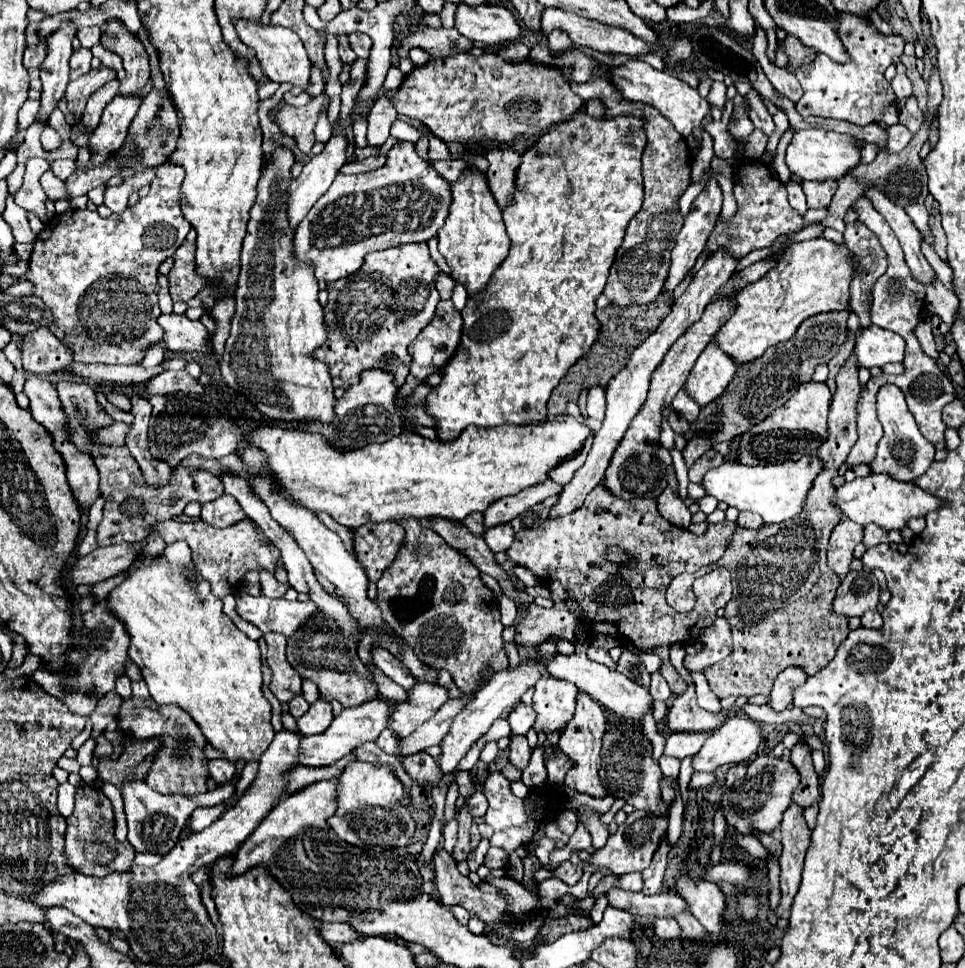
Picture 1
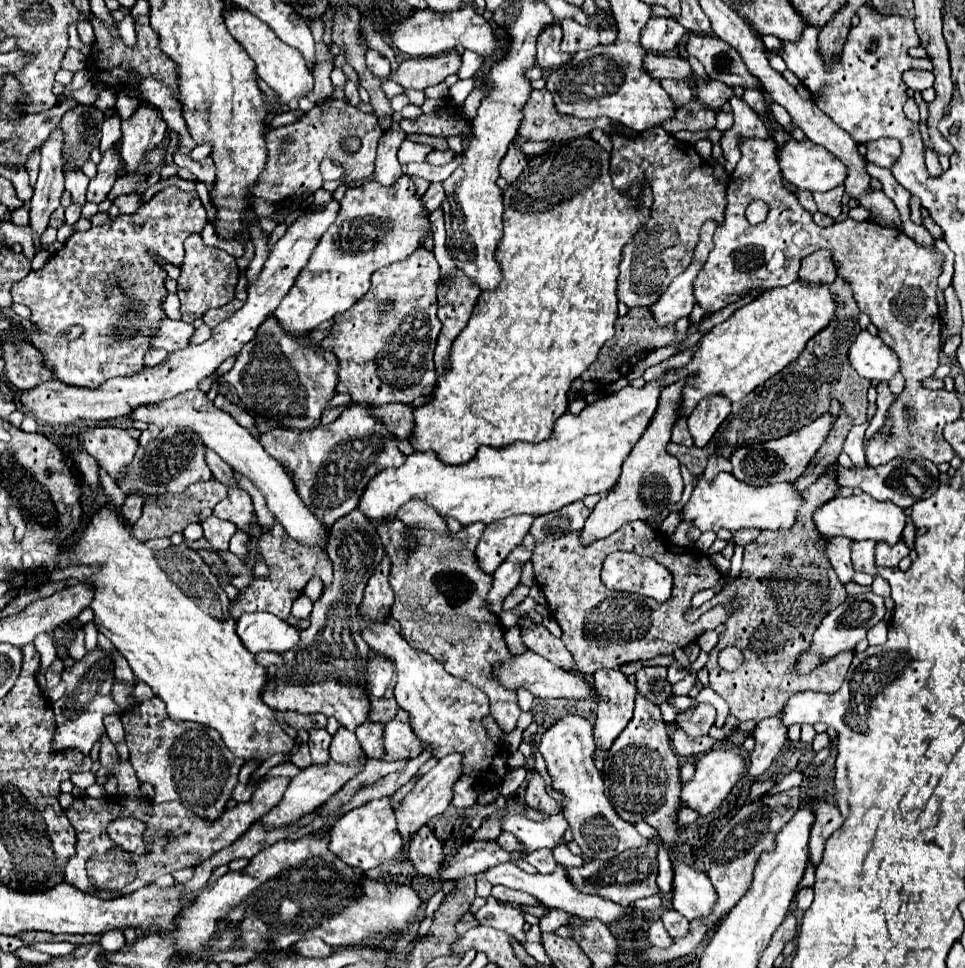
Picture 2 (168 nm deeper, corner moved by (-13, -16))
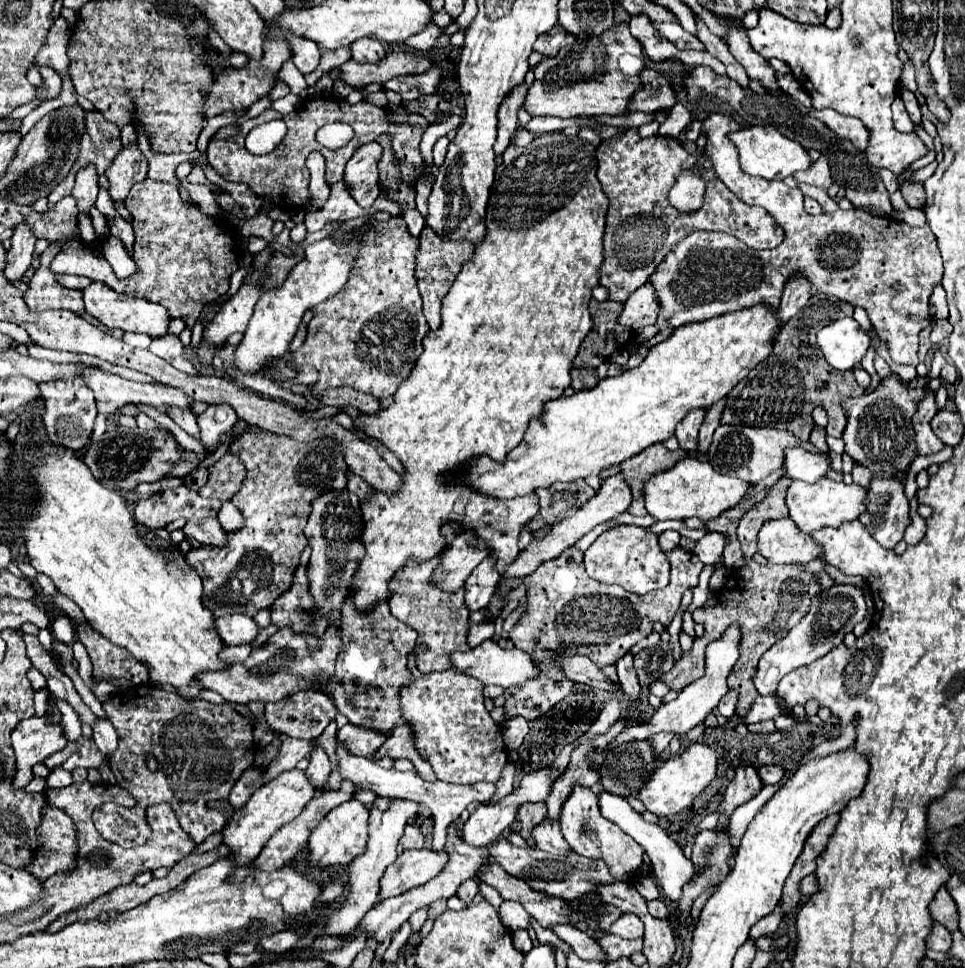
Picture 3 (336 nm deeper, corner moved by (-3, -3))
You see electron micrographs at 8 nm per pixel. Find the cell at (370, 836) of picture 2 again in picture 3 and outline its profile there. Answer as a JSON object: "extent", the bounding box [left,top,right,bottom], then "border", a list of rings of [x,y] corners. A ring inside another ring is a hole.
{"extent":[308,799,370,867],"border":[[[350,799],[342,805],[338,805],[336,809],[332,809],[320,821],[320,825],[312,831],[312,835],[308,839],[310,863],[314,867],[328,867],[328,865],[336,865],[336,863],[348,865],[352,859],[362,855],[366,841],[368,841],[368,817],[370,817],[370,811],[358,799]]]}

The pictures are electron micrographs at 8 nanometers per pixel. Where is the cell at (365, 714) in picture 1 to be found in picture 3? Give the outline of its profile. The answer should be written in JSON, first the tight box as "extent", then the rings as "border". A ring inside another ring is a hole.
{"extent":[222,769,316,865],"border":[[[300,769],[284,771],[276,779],[258,787],[254,791],[254,795],[248,799],[248,803],[232,815],[230,823],[224,829],[222,843],[230,845],[230,849],[236,853],[236,863],[246,865],[246,863],[254,861],[258,857],[258,853],[262,851],[262,847],[266,845],[266,841],[270,839],[270,835],[274,835],[282,825],[286,825],[288,821],[292,821],[294,817],[300,815],[304,805],[314,797],[314,791],[316,791],[316,787],[312,787],[312,783],[308,783],[308,777]]]}

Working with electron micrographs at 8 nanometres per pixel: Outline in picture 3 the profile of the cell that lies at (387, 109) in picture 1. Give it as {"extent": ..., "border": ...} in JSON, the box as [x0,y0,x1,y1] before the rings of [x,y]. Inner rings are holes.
{"extent":[344,141,382,207],"border":[[[372,141],[352,155],[346,165],[344,181],[352,185],[352,197],[360,203],[360,207],[372,207],[376,197],[380,195],[378,187],[378,161],[382,157],[382,147]]]}

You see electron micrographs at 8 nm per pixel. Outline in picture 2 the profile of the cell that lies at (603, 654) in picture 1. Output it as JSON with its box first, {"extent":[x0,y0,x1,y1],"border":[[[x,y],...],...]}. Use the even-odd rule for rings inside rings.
{"extent":[594,670,636,772],"border":[[[598,670],[594,672],[594,690],[596,690],[596,698],[598,698],[598,710],[596,710],[596,724],[594,724],[594,742],[596,742],[596,750],[594,750],[594,764],[598,768],[598,772],[602,772],[604,760],[606,760],[606,752],[610,750],[612,742],[616,740],[616,736],[626,728],[626,724],[630,722],[632,710],[634,710],[634,696],[636,696],[636,686],[628,682],[628,678],[618,670]]]}

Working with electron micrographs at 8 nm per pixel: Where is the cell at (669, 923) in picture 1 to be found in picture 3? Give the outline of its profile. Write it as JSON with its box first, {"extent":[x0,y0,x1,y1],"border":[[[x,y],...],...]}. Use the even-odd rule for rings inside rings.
{"extent":[608,913,644,939],"border":[[[624,913],[620,915],[620,919],[616,923],[612,923],[612,929],[608,929],[610,933],[616,933],[624,939],[638,939],[644,935],[644,923],[632,915],[632,913]]]}

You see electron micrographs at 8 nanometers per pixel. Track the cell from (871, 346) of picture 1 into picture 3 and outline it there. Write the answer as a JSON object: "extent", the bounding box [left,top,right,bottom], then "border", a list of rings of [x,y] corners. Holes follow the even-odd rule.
{"extent":[818,317,870,371],"border":[[[844,317],[818,331],[818,345],[830,367],[846,371],[864,359],[870,337],[852,317]]]}

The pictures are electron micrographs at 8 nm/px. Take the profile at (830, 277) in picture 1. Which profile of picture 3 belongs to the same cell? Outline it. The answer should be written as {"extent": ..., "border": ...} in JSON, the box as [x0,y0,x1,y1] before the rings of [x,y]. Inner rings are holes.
{"extent":[444,307,782,499],"border":[[[748,307],[744,311],[732,311],[728,315],[718,315],[716,319],[706,319],[704,323],[688,323],[688,327],[676,327],[676,331],[662,343],[654,345],[648,357],[640,363],[640,367],[628,369],[616,377],[606,377],[598,381],[592,389],[582,389],[570,397],[558,397],[544,403],[542,413],[532,419],[532,425],[526,431],[526,437],[518,447],[514,447],[504,463],[496,463],[488,459],[488,455],[480,455],[480,459],[472,459],[460,475],[448,475],[444,483],[468,483],[472,491],[480,491],[482,495],[492,495],[498,499],[512,499],[520,495],[530,495],[538,487],[550,487],[558,481],[576,481],[586,479],[588,475],[600,475],[600,471],[620,465],[622,461],[638,455],[648,445],[666,441],[674,435],[674,427],[678,421],[696,407],[712,407],[720,399],[724,399],[758,363],[772,355],[772,347],[782,329],[778,319],[778,311],[772,307]]]}

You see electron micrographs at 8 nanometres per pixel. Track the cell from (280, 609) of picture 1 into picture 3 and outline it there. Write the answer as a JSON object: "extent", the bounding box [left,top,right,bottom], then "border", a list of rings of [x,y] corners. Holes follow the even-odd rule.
{"extent":[216,615,258,645],"border":[[[224,615],[216,619],[216,629],[220,637],[228,645],[242,645],[252,643],[258,637],[258,623],[250,615]]]}

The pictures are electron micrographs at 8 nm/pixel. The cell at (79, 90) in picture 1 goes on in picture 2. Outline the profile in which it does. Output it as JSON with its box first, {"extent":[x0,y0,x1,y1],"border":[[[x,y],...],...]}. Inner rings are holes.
{"extent":[58,106,104,170],"border":[[[76,106],[64,114],[58,128],[64,132],[62,158],[74,160],[72,168],[82,170],[82,164],[90,160],[90,152],[100,144],[100,128],[104,114],[94,106]]]}

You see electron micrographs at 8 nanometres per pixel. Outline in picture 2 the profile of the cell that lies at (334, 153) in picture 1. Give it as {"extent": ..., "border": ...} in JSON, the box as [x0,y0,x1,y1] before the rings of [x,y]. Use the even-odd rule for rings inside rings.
{"extent":[18,200,340,424],"border":[[[332,200],[324,210],[316,210],[314,206],[308,208],[304,216],[294,222],[286,234],[274,244],[268,260],[262,266],[260,276],[248,286],[248,298],[244,306],[234,312],[228,320],[220,322],[214,330],[212,336],[198,346],[188,346],[184,350],[168,354],[168,358],[162,364],[156,366],[144,366],[140,372],[134,376],[124,376],[124,378],[110,378],[102,388],[98,390],[88,390],[88,388],[70,388],[66,384],[58,384],[58,380],[48,380],[40,386],[34,386],[30,390],[24,390],[18,394],[18,400],[34,414],[38,420],[48,422],[48,424],[74,424],[78,420],[110,420],[118,416],[126,416],[132,412],[132,408],[138,408],[142,404],[174,398],[182,392],[196,390],[198,384],[212,376],[214,370],[230,356],[238,356],[242,346],[250,342],[256,336],[258,326],[268,320],[274,310],[278,308],[280,300],[286,296],[286,292],[292,288],[296,276],[300,270],[306,266],[312,250],[316,248],[320,236],[326,232],[326,228],[336,220],[340,204]]]}

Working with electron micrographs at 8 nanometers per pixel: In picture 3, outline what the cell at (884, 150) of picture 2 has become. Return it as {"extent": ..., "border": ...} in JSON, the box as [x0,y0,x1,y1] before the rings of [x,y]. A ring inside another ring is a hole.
{"extent":[810,109,870,151],"border":[[[812,109],[810,115],[816,115],[816,119],[820,119],[826,127],[830,127],[840,139],[852,141],[852,145],[858,147],[860,151],[864,151],[868,147],[870,135],[868,135],[868,129],[864,127],[864,123],[860,123],[860,119],[844,117],[844,115],[836,113],[834,109],[822,109],[822,111]]]}

